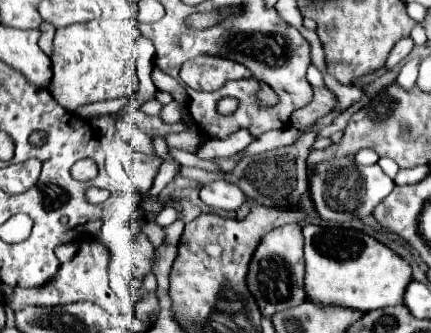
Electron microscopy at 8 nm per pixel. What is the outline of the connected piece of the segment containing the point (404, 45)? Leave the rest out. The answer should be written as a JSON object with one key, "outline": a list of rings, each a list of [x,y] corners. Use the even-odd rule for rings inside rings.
{"outline":[[[408,36],[408,38],[402,38],[402,40],[394,46],[394,50],[390,52],[385,67],[392,68],[398,64],[402,58],[406,58],[406,56],[410,54],[412,48],[414,48],[414,40],[412,40],[410,36]]]}

